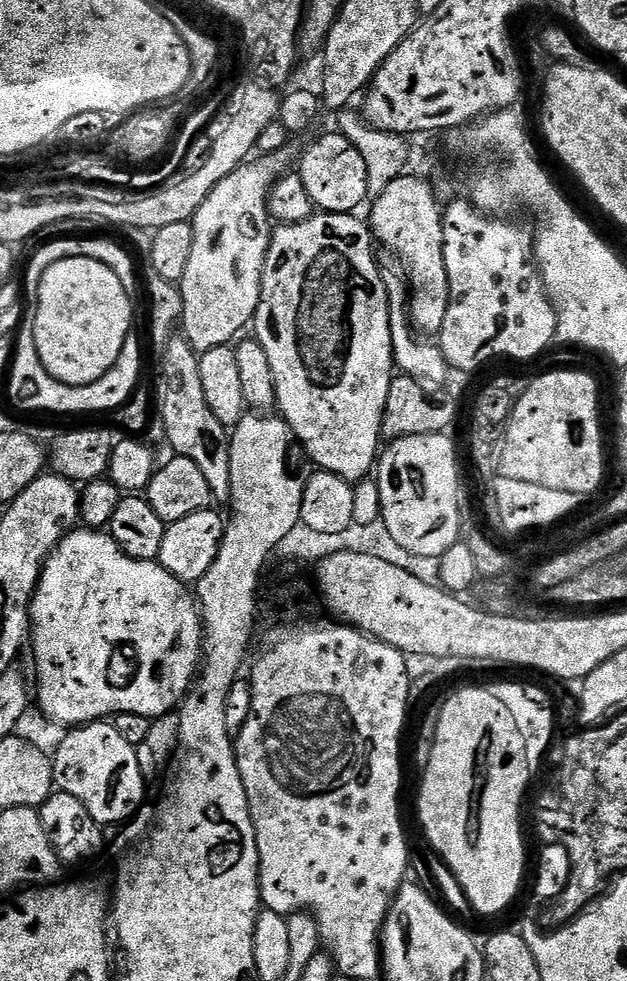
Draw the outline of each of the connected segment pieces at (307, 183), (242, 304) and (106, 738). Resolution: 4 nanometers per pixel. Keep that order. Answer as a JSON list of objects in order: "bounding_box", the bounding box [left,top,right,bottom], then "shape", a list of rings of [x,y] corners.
[{"bounding_box":[298,132,369,214],"shape":[[[328,132],[321,140],[316,140],[304,152],[304,157],[300,160],[298,175],[304,183],[304,195],[310,201],[317,204],[320,212],[346,212],[349,214],[357,211],[363,200],[369,199],[367,188],[367,166],[369,161],[362,158],[362,154],[355,148],[347,135],[339,136],[336,132]]]},{"bounding_box":[178,155,281,354],"shape":[[[279,155],[260,156],[240,165],[211,191],[190,221],[194,244],[186,272],[178,282],[183,299],[180,326],[184,328],[183,337],[198,354],[231,343],[235,334],[255,317],[260,301],[262,270],[272,233],[270,191],[281,175],[280,159]]]},{"bounding_box":[52,722,146,826],"shape":[[[93,722],[73,727],[60,740],[56,752],[52,756],[52,778],[55,787],[66,794],[74,794],[86,810],[90,810],[90,818],[94,818],[101,826],[107,824],[123,825],[136,815],[136,809],[145,803],[144,783],[146,777],[140,768],[140,753],[137,745],[126,742],[122,734],[118,734],[115,723]]]}]

